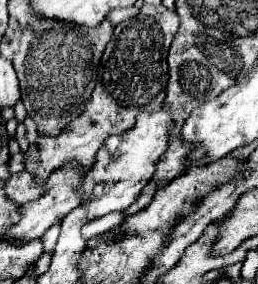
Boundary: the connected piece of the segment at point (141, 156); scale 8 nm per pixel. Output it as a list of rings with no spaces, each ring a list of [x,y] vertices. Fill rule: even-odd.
[[[163,107],[161,111],[155,113],[141,113],[133,129],[107,139],[107,143],[97,153],[95,167],[87,173],[83,185],[79,187],[79,195],[83,197],[83,205],[87,207],[87,217],[91,217],[91,221],[113,211],[125,211],[137,201],[143,187],[151,181],[159,157],[167,149],[171,125],[173,125],[171,113],[167,107]],[[97,185],[103,185],[105,191],[101,197],[95,199],[91,197],[91,193]]]

